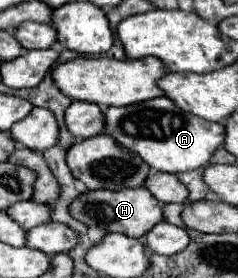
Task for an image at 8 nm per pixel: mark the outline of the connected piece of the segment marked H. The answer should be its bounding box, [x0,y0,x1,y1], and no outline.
[70,188,162,238]

